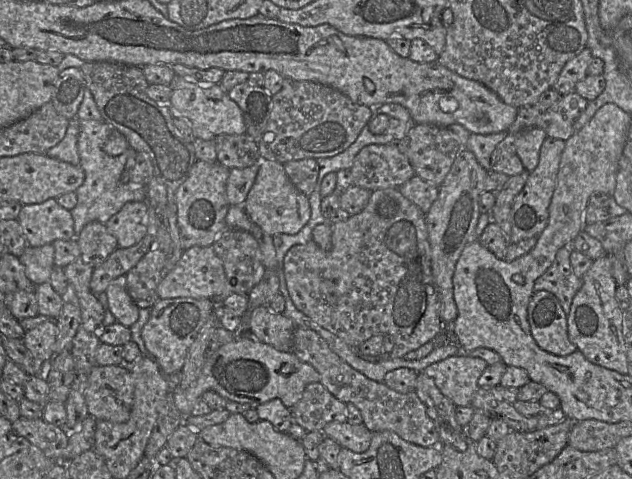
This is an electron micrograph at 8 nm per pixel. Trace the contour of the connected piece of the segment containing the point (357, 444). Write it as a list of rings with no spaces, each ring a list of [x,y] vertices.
[[[330,422],[322,430],[325,437],[336,441],[355,453],[365,452],[371,443],[373,433],[362,423],[350,424],[348,422]]]

